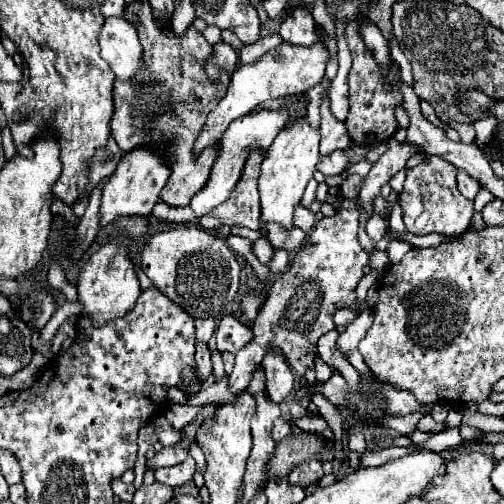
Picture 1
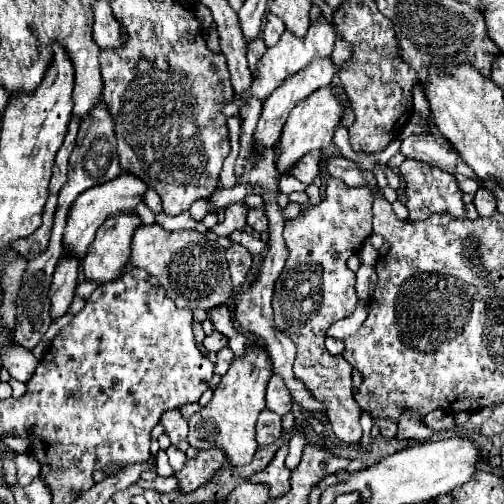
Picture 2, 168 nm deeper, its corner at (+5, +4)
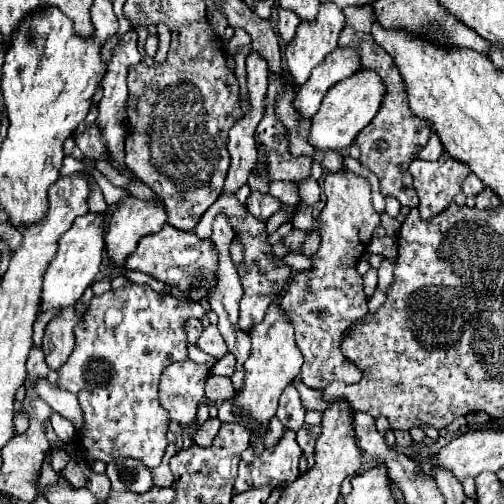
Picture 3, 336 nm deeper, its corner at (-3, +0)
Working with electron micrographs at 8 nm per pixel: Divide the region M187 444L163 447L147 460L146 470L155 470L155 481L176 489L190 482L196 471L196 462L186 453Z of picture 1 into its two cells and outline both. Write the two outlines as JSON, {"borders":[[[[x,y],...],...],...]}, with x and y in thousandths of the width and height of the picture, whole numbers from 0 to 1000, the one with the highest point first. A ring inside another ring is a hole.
{"borders":[[[[367,879],[319,889],[304,909],[292,913],[290,933],[312,933],[359,921],[359,917],[365,917],[367,907],[373,905],[369,891],[371,881]]],[[[371,905],[359,921],[308,933],[308,954],[319,962],[349,970],[381,952],[389,935],[387,927],[389,917],[385,911]]]]}

